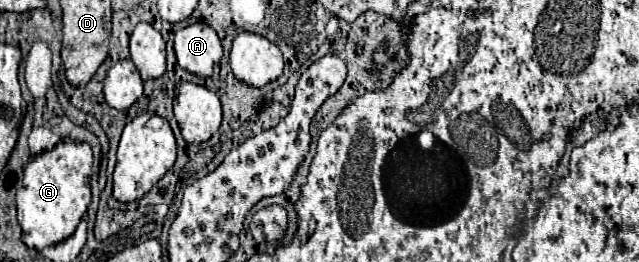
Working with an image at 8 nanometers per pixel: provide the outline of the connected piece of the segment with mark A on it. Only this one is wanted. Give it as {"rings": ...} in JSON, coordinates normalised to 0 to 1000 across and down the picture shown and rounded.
{"rings":[[[307,84],[279,115],[272,191],[279,244],[307,290],[329,290],[347,229],[344,145],[322,84]]]}

